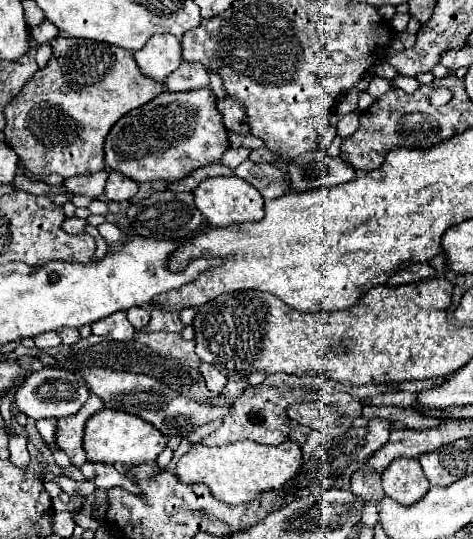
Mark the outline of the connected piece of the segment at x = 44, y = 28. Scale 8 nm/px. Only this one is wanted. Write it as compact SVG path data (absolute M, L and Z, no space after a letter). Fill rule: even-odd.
M43 21L43 23L39 23L37 27L33 27L31 29L31 35L33 35L33 39L39 43L39 45L43 45L43 43L49 43L55 35L59 35L59 29L51 23L51 21Z

